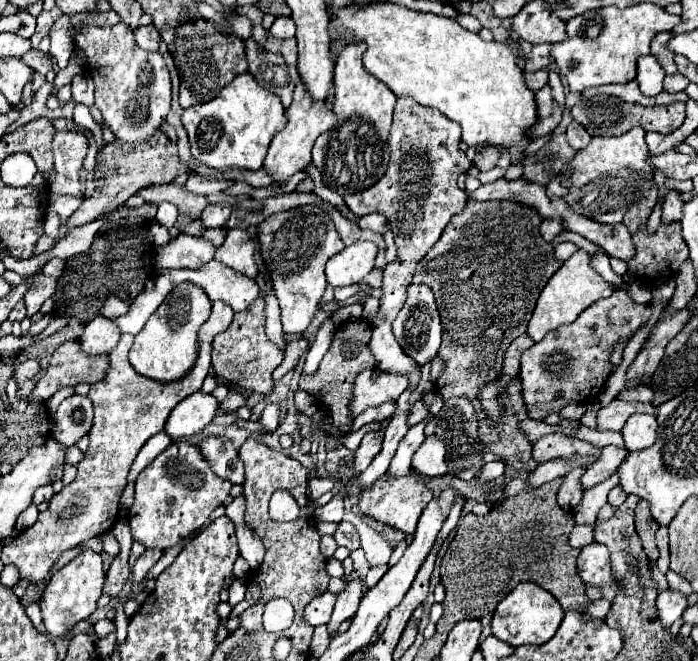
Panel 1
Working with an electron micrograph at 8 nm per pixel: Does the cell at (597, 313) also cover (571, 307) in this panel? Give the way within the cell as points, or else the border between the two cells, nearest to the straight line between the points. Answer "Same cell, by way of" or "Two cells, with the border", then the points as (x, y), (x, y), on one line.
Two cells, with the border (535, 343), (540, 342), (548, 332), (574, 322), (586, 308), (589, 308), (598, 300), (608, 298), (608, 296), (614, 293), (614, 290)

